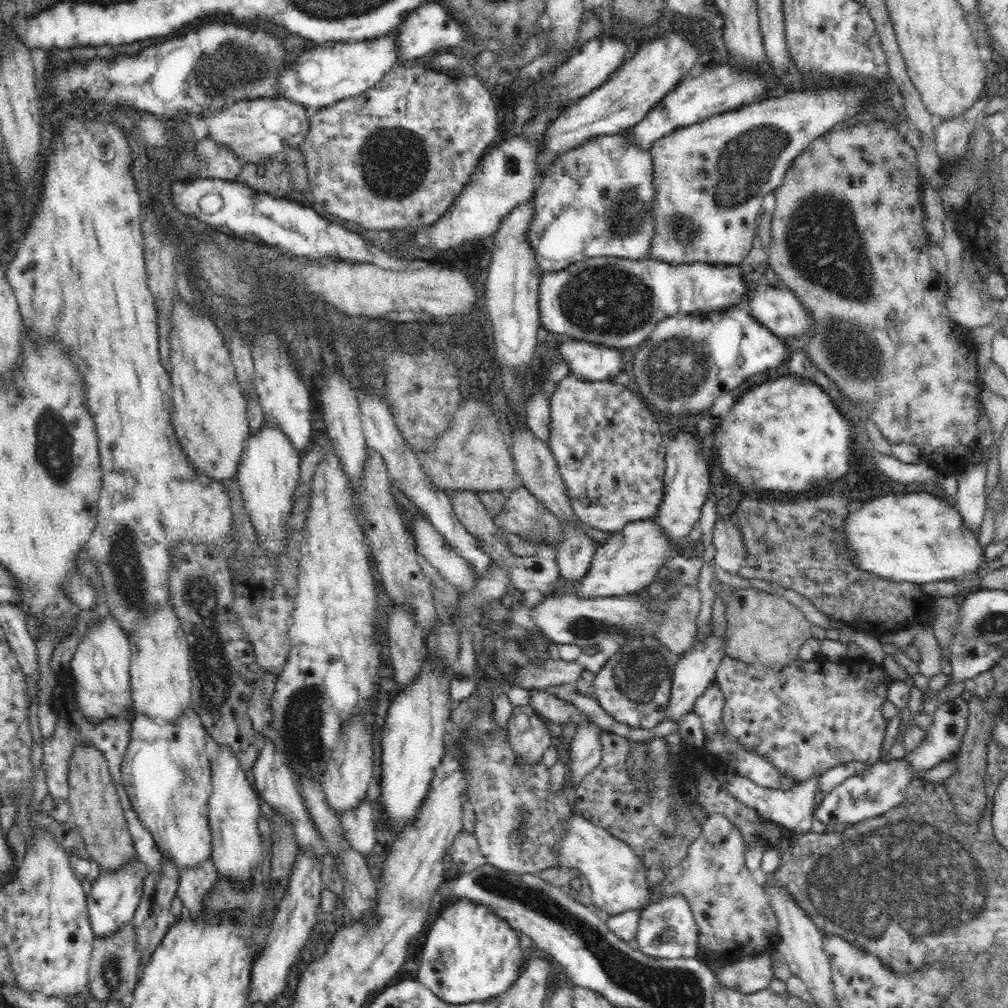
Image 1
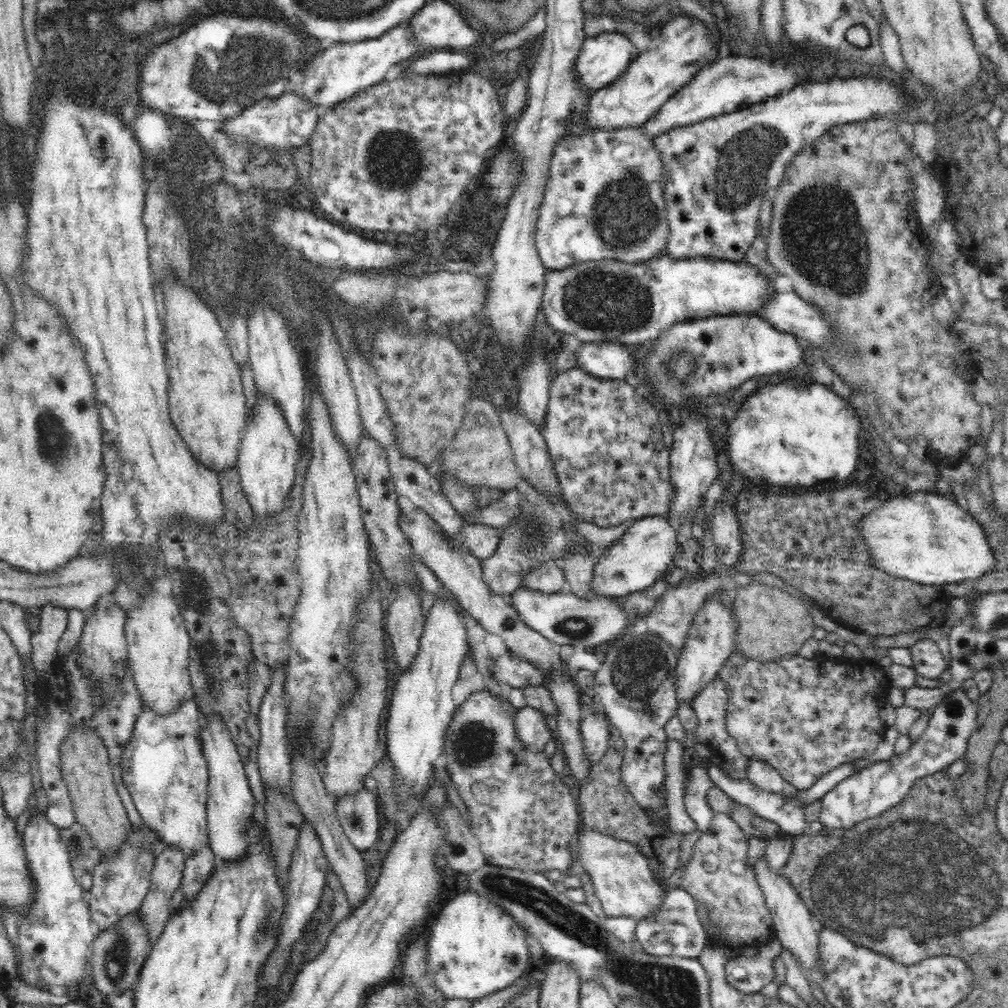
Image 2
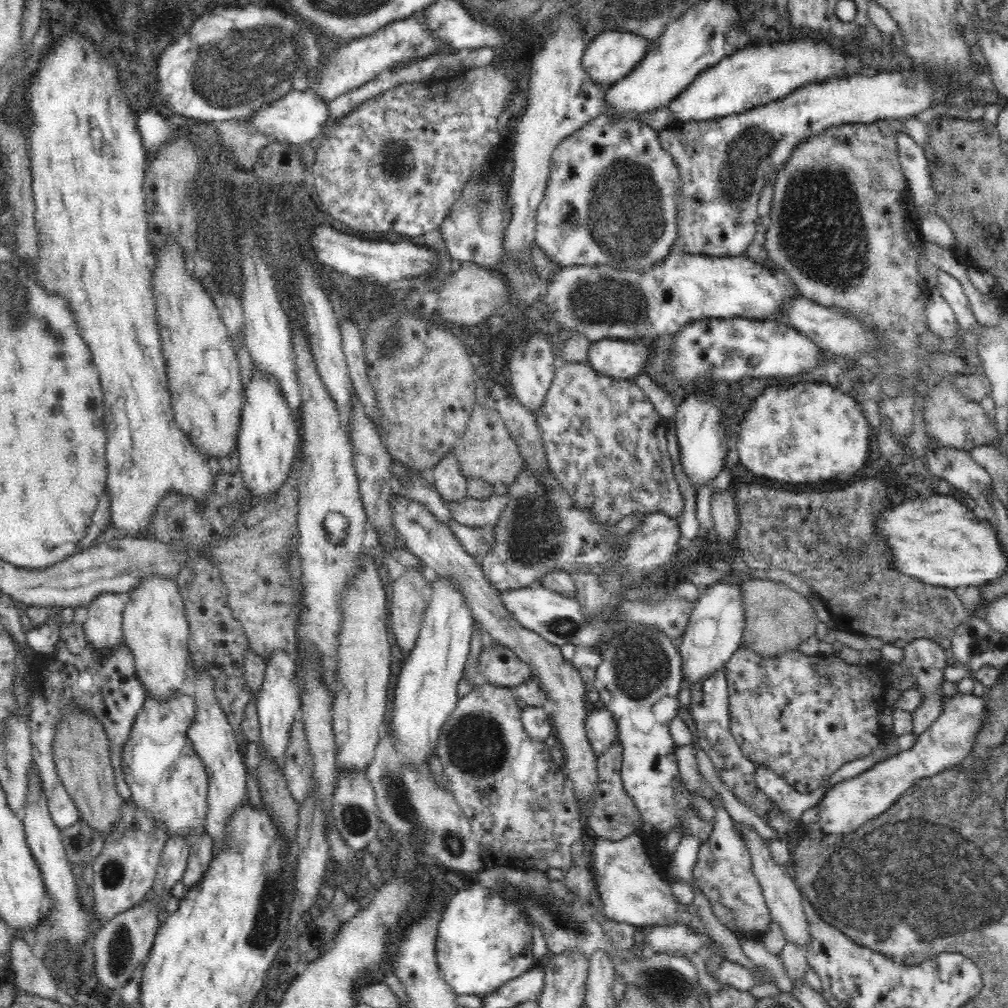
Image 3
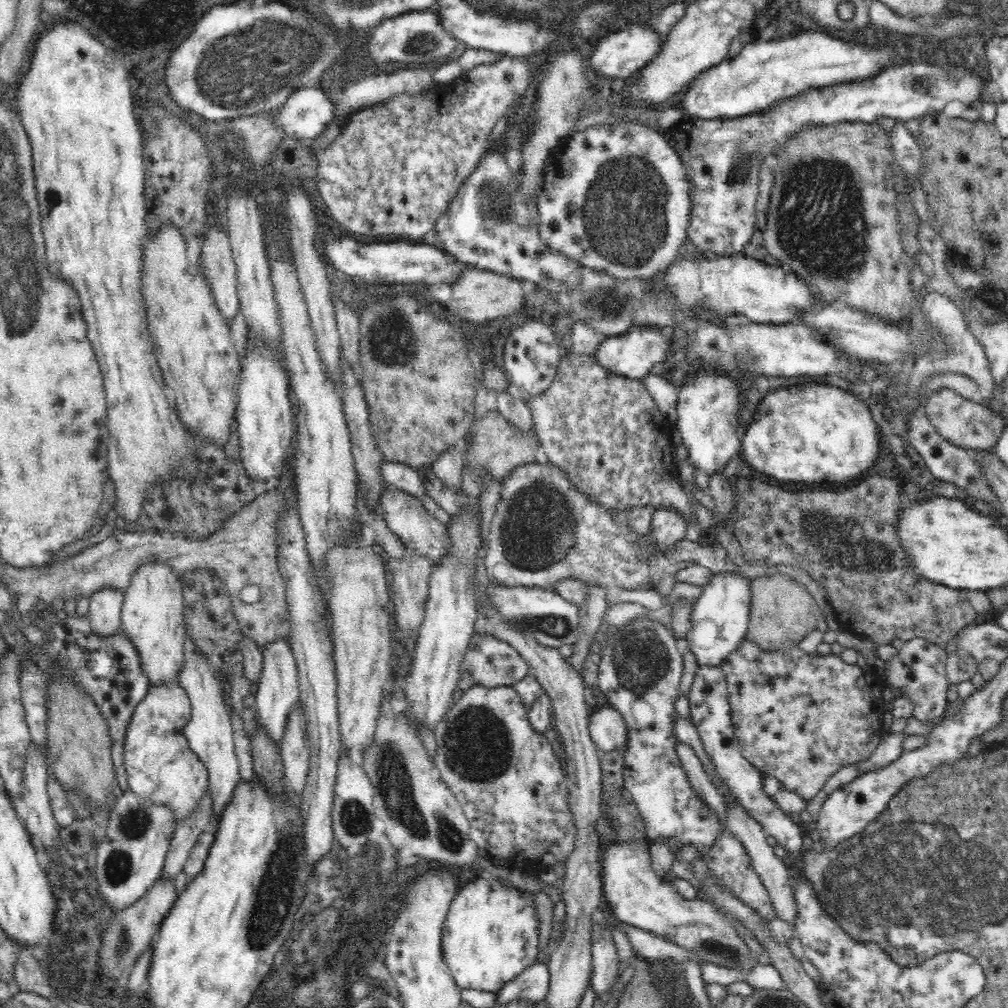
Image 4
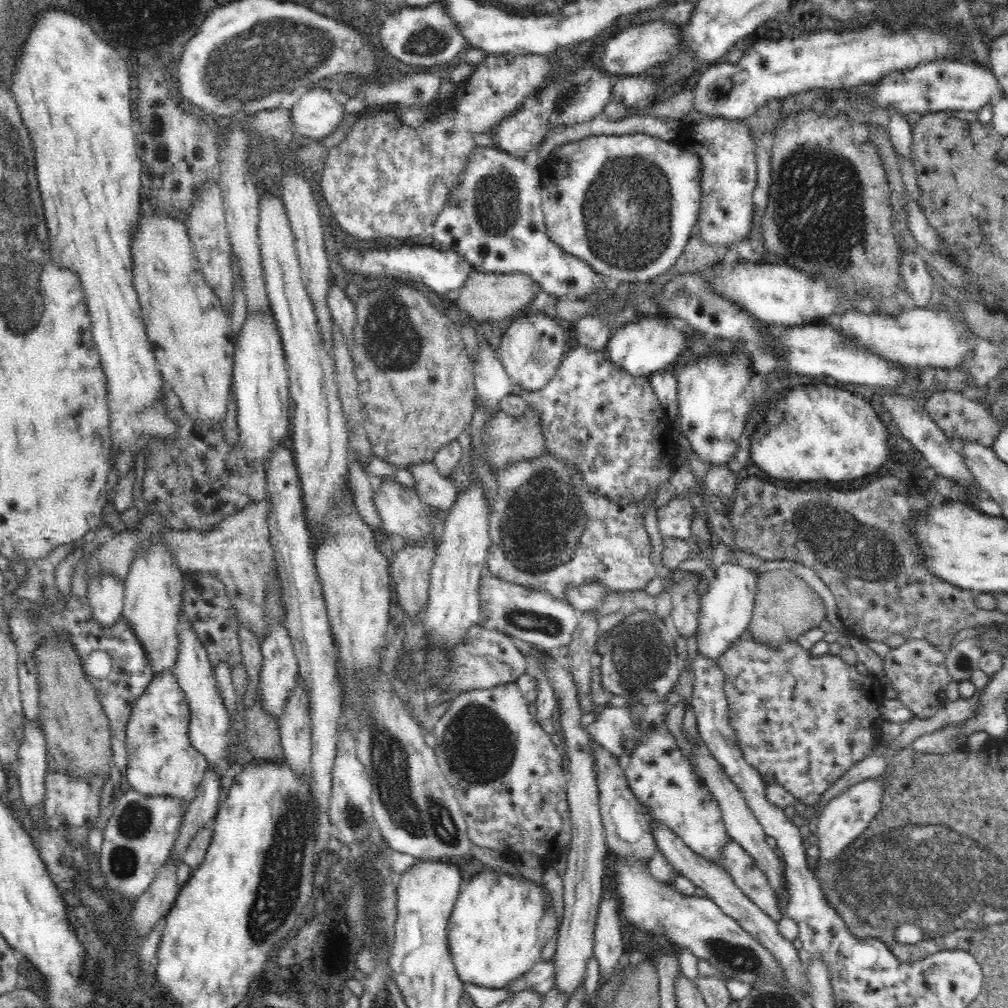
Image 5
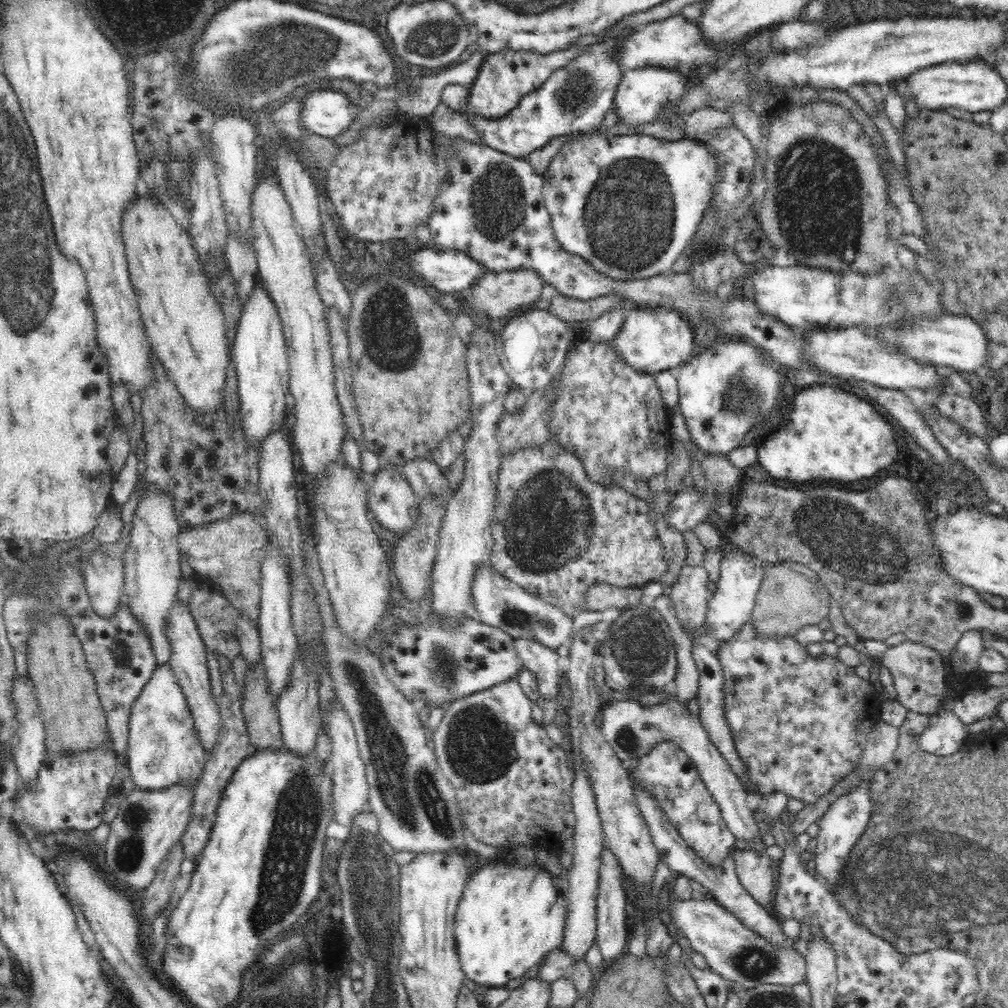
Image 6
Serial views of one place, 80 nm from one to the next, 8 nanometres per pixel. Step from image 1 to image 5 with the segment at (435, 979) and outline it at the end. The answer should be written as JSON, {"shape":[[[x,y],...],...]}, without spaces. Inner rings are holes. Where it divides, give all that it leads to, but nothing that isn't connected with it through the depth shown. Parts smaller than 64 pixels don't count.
{"shape":[[[485,868],[473,876],[466,888],[458,895],[449,920],[449,949],[452,951],[454,967],[462,983],[478,987],[504,988],[524,976],[537,965],[544,944],[556,934],[556,912],[544,910],[544,890],[526,880],[508,874],[498,874],[492,868]]]}

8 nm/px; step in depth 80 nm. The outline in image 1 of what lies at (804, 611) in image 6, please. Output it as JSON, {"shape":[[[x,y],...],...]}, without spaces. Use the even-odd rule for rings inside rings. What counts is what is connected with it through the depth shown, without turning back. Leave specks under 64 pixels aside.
{"shape":[[[743,585],[733,589],[725,603],[725,617],[729,622],[726,654],[734,659],[760,665],[774,662],[774,666],[782,666],[798,658],[804,642],[811,638],[812,623],[798,607],[778,594]]]}

